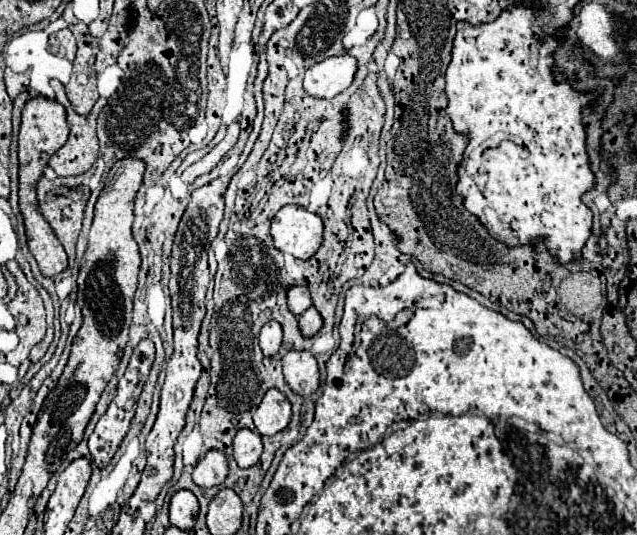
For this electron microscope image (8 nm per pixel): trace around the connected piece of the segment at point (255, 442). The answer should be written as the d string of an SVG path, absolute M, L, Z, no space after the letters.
M243 428L237 432L235 440L233 440L233 450L235 450L235 462L241 468L249 468L255 466L261 458L263 452L263 442L261 436L249 428Z

